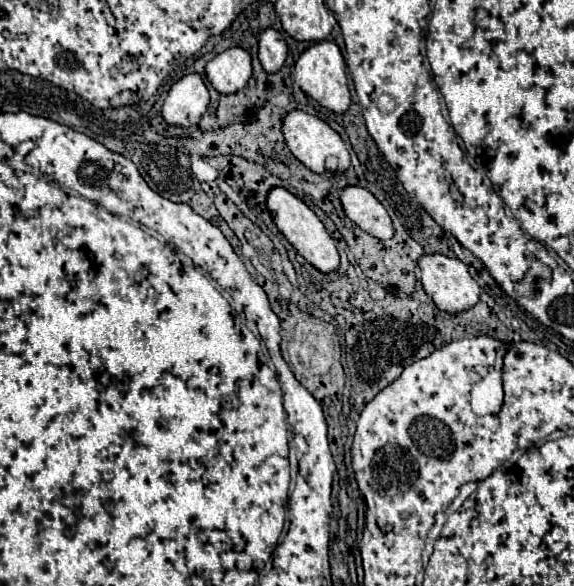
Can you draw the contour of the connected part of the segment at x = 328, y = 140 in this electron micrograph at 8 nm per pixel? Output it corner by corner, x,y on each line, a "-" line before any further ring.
293,110
285,116
283,120
283,134
285,134
285,142
289,146
289,150
293,152
293,156
303,162
311,172
315,174
323,174
327,172
327,160
333,156
337,160
337,170
335,172
347,172
347,168
351,166
351,160
349,160
349,152
347,152
347,146
345,142
341,140
341,136
329,126
325,124
321,118
317,116
311,116
311,114
305,114
305,112
299,112
299,110

